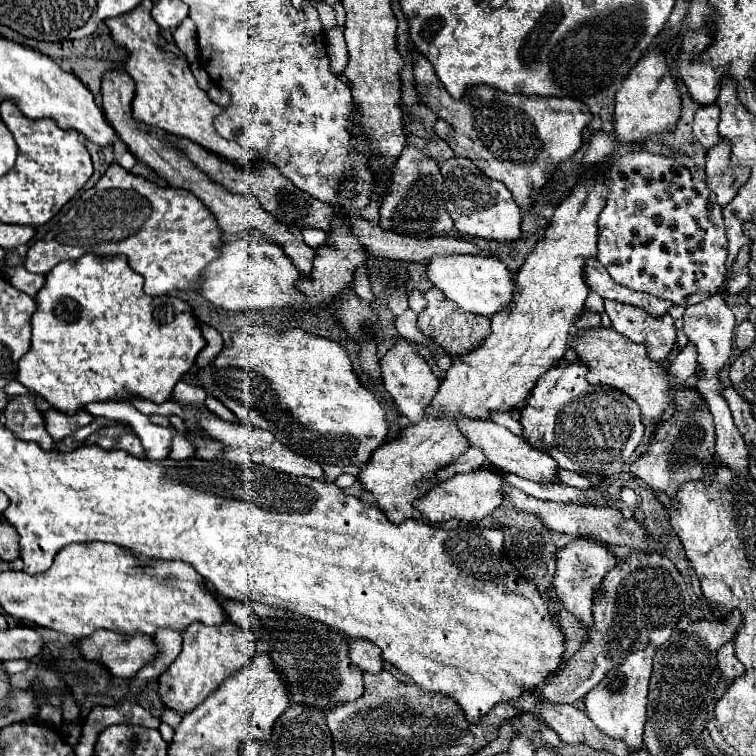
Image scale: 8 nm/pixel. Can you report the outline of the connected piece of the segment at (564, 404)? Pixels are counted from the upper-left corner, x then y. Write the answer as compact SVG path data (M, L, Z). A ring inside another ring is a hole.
M559 361L549 369L539 381L537 387L531 391L529 399L525 401L525 407L521 411L519 423L523 427L523 439L545 453L553 457L561 469L575 471L587 479L591 479L595 485L609 483L613 475L621 473L633 451L643 439L645 427L641 423L641 411L635 401L629 401L629 395L625 395L619 389L605 387L605 385L591 385L587 383L587 367L583 363L569 363L569 361Z

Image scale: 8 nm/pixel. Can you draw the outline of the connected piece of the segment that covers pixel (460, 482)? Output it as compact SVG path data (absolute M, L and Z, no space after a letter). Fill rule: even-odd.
M489 467L479 469L479 471L471 471L471 473L457 473L457 477L451 477L449 481L435 485L427 495L423 495L419 501L415 501L415 507L431 523L449 521L449 519L479 521L479 519L491 515L503 503L503 499L505 499L501 493L503 483L505 483L505 477Z

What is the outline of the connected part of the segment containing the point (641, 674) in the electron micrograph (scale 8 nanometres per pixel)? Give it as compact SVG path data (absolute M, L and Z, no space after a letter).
M647 643L643 651L631 653L619 667L607 673L603 681L585 697L585 711L589 719L593 719L593 723L609 737L623 739L631 749L643 747L643 727L647 721L647 693L653 669L653 655L655 645Z

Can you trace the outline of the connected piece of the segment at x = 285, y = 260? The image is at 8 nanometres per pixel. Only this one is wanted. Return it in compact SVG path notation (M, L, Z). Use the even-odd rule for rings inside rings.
M247 235L245 239L225 241L219 245L219 255L213 259L201 273L197 291L213 305L239 311L239 309L293 308L305 301L305 297L293 287L293 283L301 277L293 261L283 253L275 243ZM249 263L253 263L253 271L249 271Z

